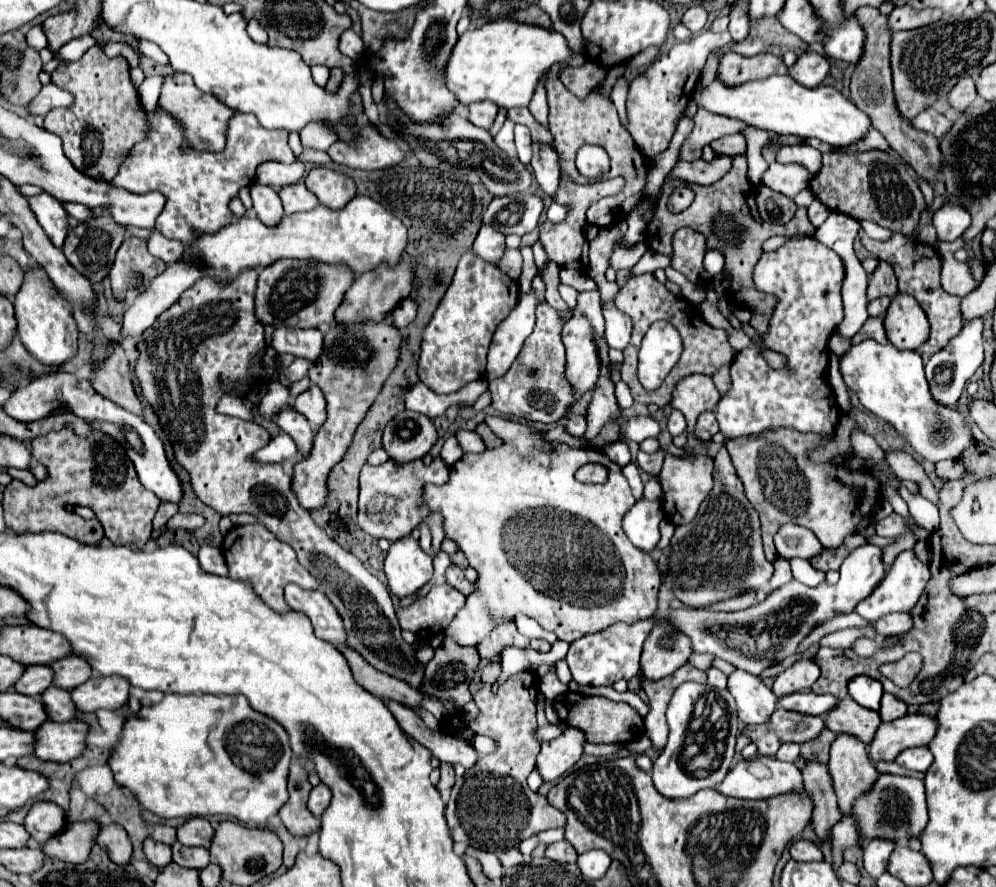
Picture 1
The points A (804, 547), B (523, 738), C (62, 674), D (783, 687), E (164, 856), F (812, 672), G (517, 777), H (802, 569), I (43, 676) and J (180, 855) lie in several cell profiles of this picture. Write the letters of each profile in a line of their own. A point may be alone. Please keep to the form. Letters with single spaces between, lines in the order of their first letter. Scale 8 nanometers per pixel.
A
B G
C
D F
E
H
I
J

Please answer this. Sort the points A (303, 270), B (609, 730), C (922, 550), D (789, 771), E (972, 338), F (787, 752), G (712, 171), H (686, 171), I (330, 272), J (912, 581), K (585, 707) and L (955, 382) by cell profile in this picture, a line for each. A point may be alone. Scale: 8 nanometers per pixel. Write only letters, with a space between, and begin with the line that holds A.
A I
B K
C
D
E L
F
G H
J

